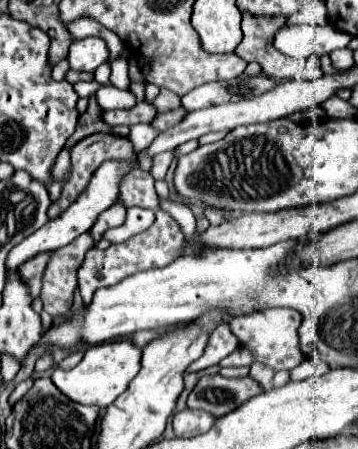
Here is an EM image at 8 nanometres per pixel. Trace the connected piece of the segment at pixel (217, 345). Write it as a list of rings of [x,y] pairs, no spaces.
[[[219,324],[209,334],[209,340],[207,340],[207,346],[205,346],[201,358],[195,360],[193,364],[189,364],[187,372],[199,372],[199,370],[205,370],[209,366],[219,364],[219,360],[229,356],[229,352],[233,352],[237,346],[239,346],[239,340],[229,332],[229,326]]]

